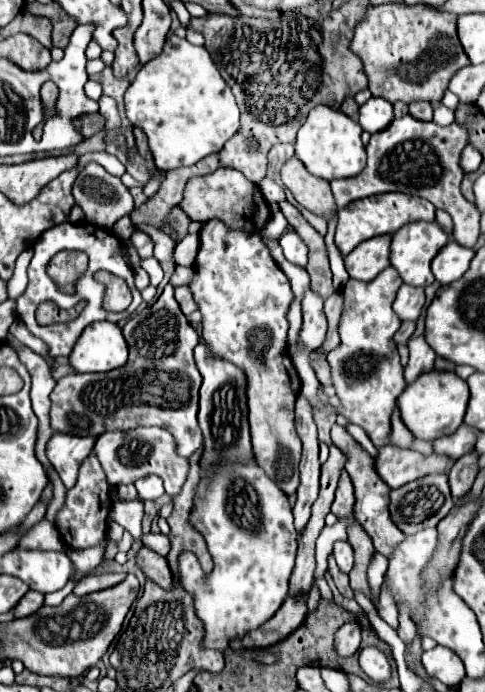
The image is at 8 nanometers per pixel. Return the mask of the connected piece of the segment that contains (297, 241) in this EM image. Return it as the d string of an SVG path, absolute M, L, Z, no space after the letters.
M286 232L282 238L280 238L280 246L284 250L284 256L286 260L298 264L298 266L306 266L306 260L308 260L308 248L306 244L302 242L302 238L296 234L296 232Z

